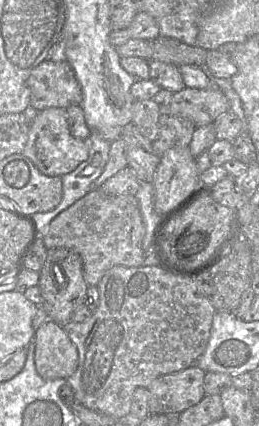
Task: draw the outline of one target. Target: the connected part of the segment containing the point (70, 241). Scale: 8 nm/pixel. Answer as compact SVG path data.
M94 188L59 213L43 232L42 239L47 250L69 248L76 251L82 258L85 281L89 286L97 286L113 266L142 266L144 235L145 225L135 196L109 196L100 188Z

